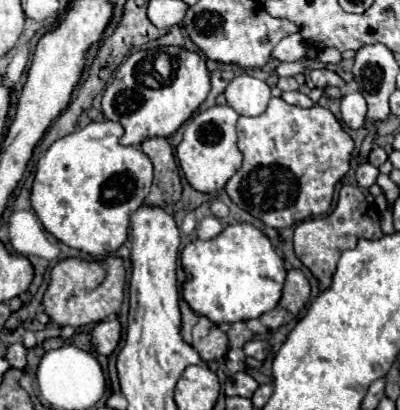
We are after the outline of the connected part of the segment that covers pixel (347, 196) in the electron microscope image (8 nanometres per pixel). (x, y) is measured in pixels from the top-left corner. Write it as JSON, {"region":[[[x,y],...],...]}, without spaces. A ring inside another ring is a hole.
{"region":[[[342,185],[336,209],[324,217],[314,217],[302,221],[294,231],[294,251],[296,257],[312,271],[312,275],[320,281],[320,289],[326,289],[336,271],[336,263],[340,253],[346,249],[354,249],[358,239],[380,239],[384,233],[380,229],[380,213],[368,205],[364,193],[358,187]]]}

